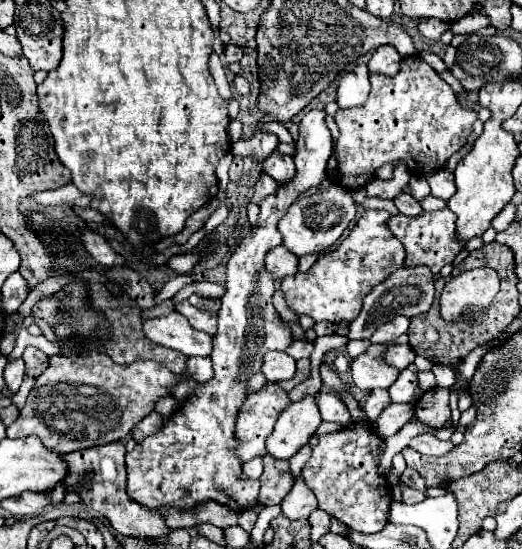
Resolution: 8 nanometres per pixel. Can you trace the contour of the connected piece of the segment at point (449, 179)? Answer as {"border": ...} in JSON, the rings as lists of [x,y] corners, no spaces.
{"border":[[[438,169],[434,173],[428,173],[426,181],[428,181],[430,189],[432,189],[432,195],[440,197],[444,201],[448,201],[454,195],[454,191],[456,191],[456,187],[454,187],[454,175],[450,171]]]}

